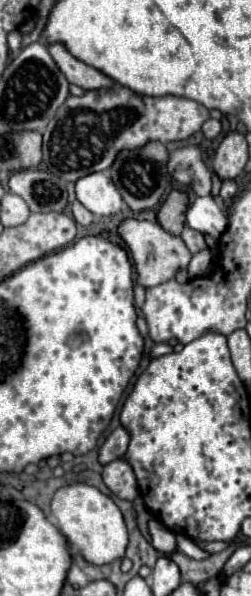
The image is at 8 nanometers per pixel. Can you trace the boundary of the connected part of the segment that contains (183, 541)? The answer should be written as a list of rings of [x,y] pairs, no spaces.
[[[182,534],[178,536],[178,548],[180,548],[182,554],[186,554],[186,556],[190,556],[194,560],[206,560],[208,558],[208,552],[200,550],[188,536],[182,536]]]

